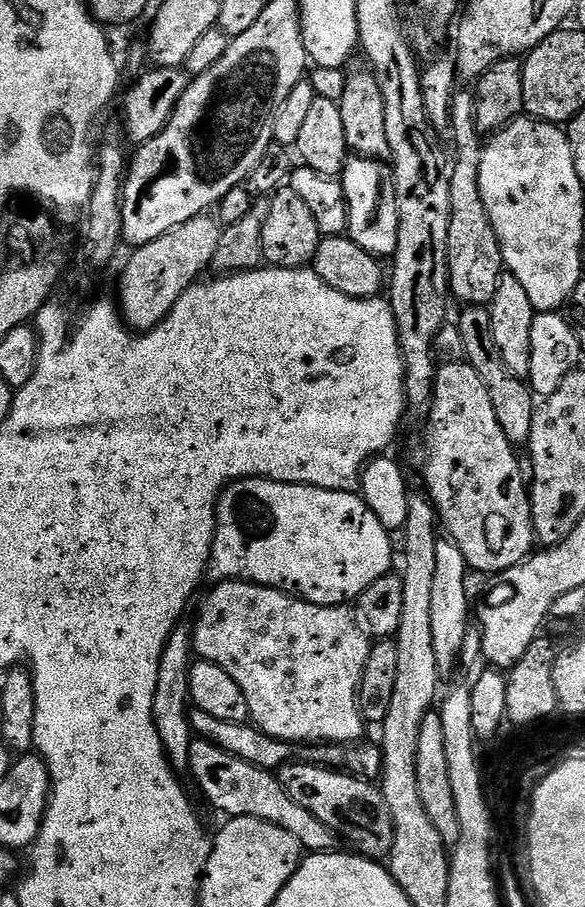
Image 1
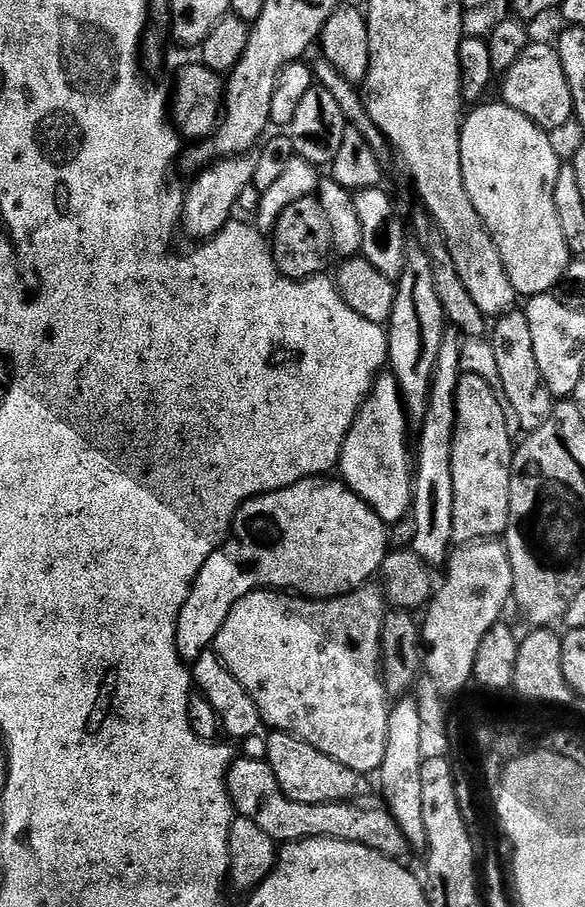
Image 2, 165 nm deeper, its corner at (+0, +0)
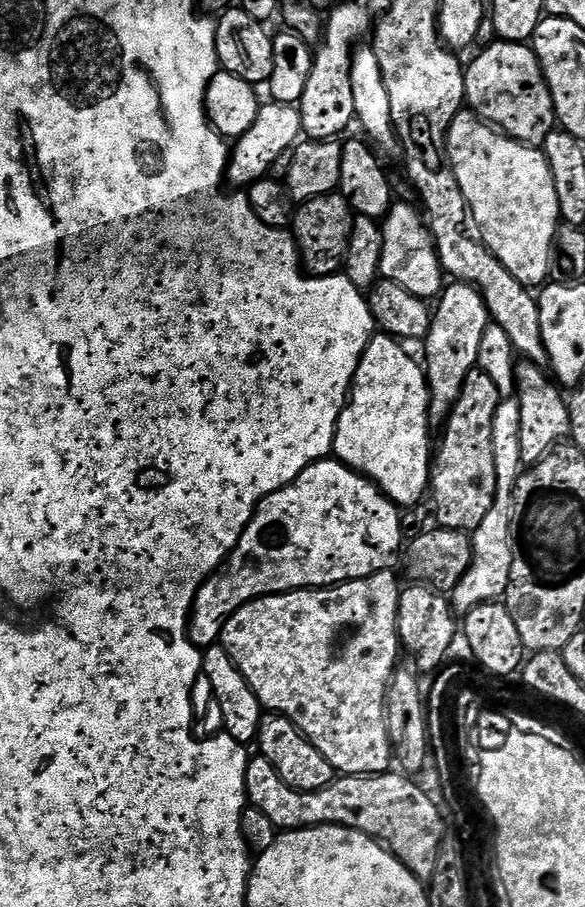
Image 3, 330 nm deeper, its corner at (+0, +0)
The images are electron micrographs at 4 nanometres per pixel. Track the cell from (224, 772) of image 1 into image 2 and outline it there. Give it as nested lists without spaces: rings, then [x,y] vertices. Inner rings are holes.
[[[233,759],[228,767],[228,793],[233,809],[239,815],[250,818],[250,822],[258,822],[258,826],[262,826],[262,830],[281,845],[292,844],[296,840],[341,840],[361,844],[394,861],[409,855],[408,840],[387,808],[379,803],[364,804],[368,802],[351,800],[329,804],[294,802],[294,798],[286,798],[286,794],[282,794],[282,786],[278,786],[278,778],[274,778],[274,770],[270,770],[267,759]]]

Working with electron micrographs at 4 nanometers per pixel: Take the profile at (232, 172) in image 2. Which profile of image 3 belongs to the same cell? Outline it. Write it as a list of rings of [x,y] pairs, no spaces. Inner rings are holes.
[[[277,100],[261,103],[254,126],[250,126],[250,130],[246,130],[246,134],[242,134],[239,140],[231,145],[226,173],[227,183],[244,190],[254,181],[265,179],[274,162],[286,150],[295,149],[303,131],[302,114],[297,105],[283,104]]]

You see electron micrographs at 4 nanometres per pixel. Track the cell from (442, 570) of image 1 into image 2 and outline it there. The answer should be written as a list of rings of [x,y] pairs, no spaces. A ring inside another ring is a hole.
[[[445,335],[442,350],[438,350],[438,362],[432,379],[428,410],[420,427],[419,451],[414,454],[414,479],[412,481],[412,511],[414,542],[411,551],[416,552],[429,566],[443,565],[454,548],[452,535],[456,521],[456,495],[454,494],[454,434],[456,433],[456,391],[461,378],[459,335]]]

